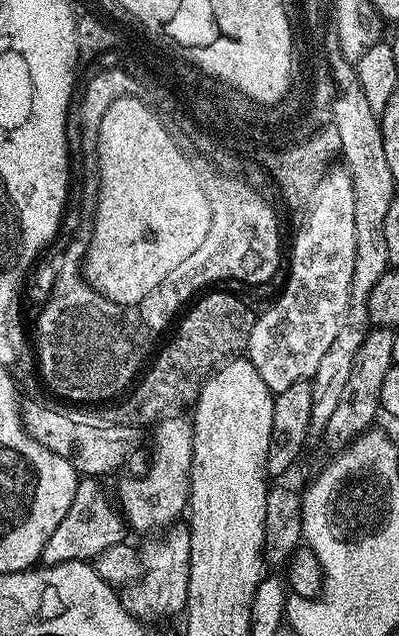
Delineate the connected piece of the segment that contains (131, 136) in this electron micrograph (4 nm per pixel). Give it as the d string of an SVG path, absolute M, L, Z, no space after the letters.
M137 95L115 99L115 103L111 103L111 107L107 107L107 111L103 115L103 123L99 123L99 135L95 144L97 173L101 176L101 186L95 190L95 196L101 200L101 213L97 213L97 237L93 237L93 249L89 249L89 277L93 277L94 286L105 288L110 296L118 295L121 301L129 296L137 301L137 297L141 297L141 293L145 293L148 289L153 290L158 283L163 283L163 279L167 279L167 275L171 275L171 271L175 271L175 267L179 267L179 263L183 259L187 259L187 255L195 250L198 242L201 242L202 227L211 223L207 195L203 187L199 187L199 179L193 169L192 160L188 156L185 158L184 151L186 152L186 150L182 148L179 141L179 146L177 146L177 141L169 134L168 127L141 101L144 100Z

